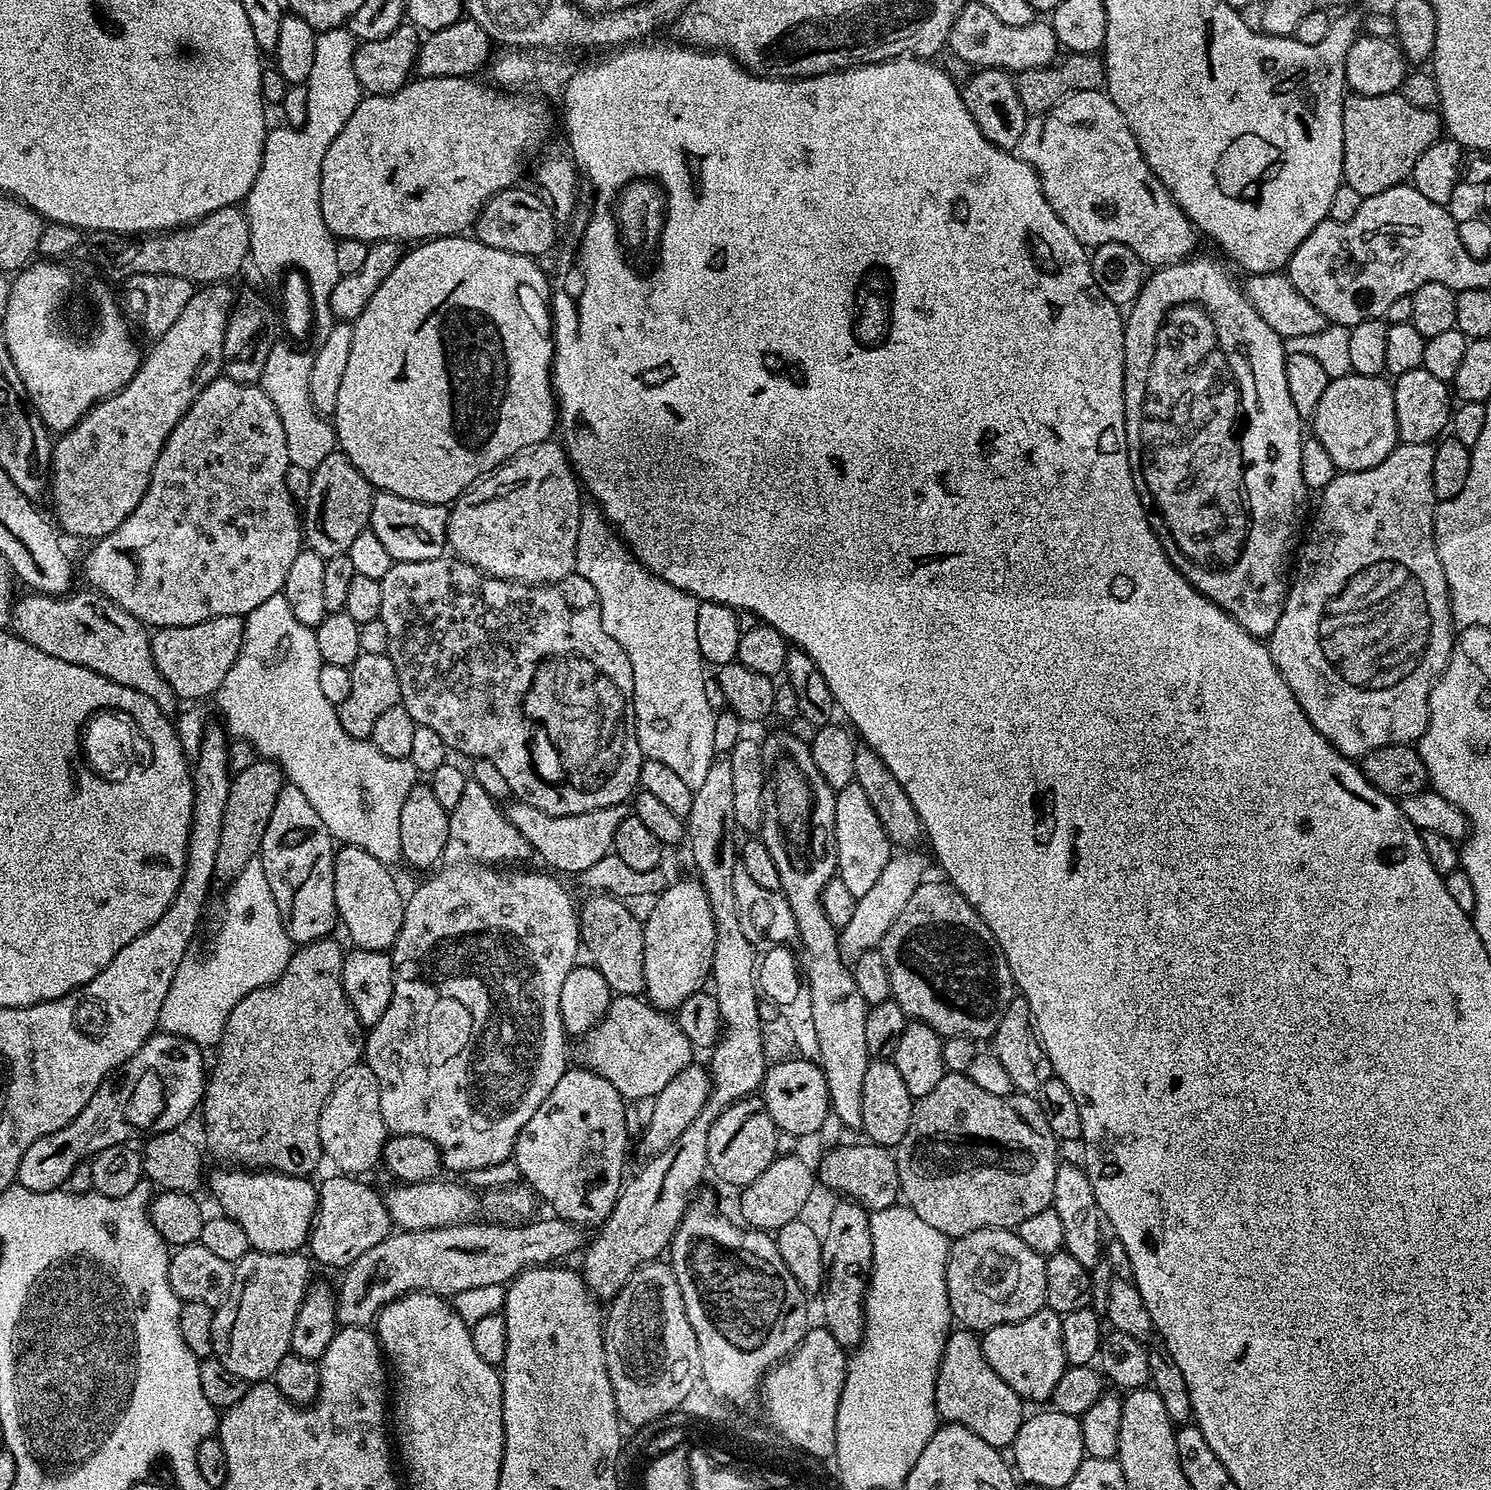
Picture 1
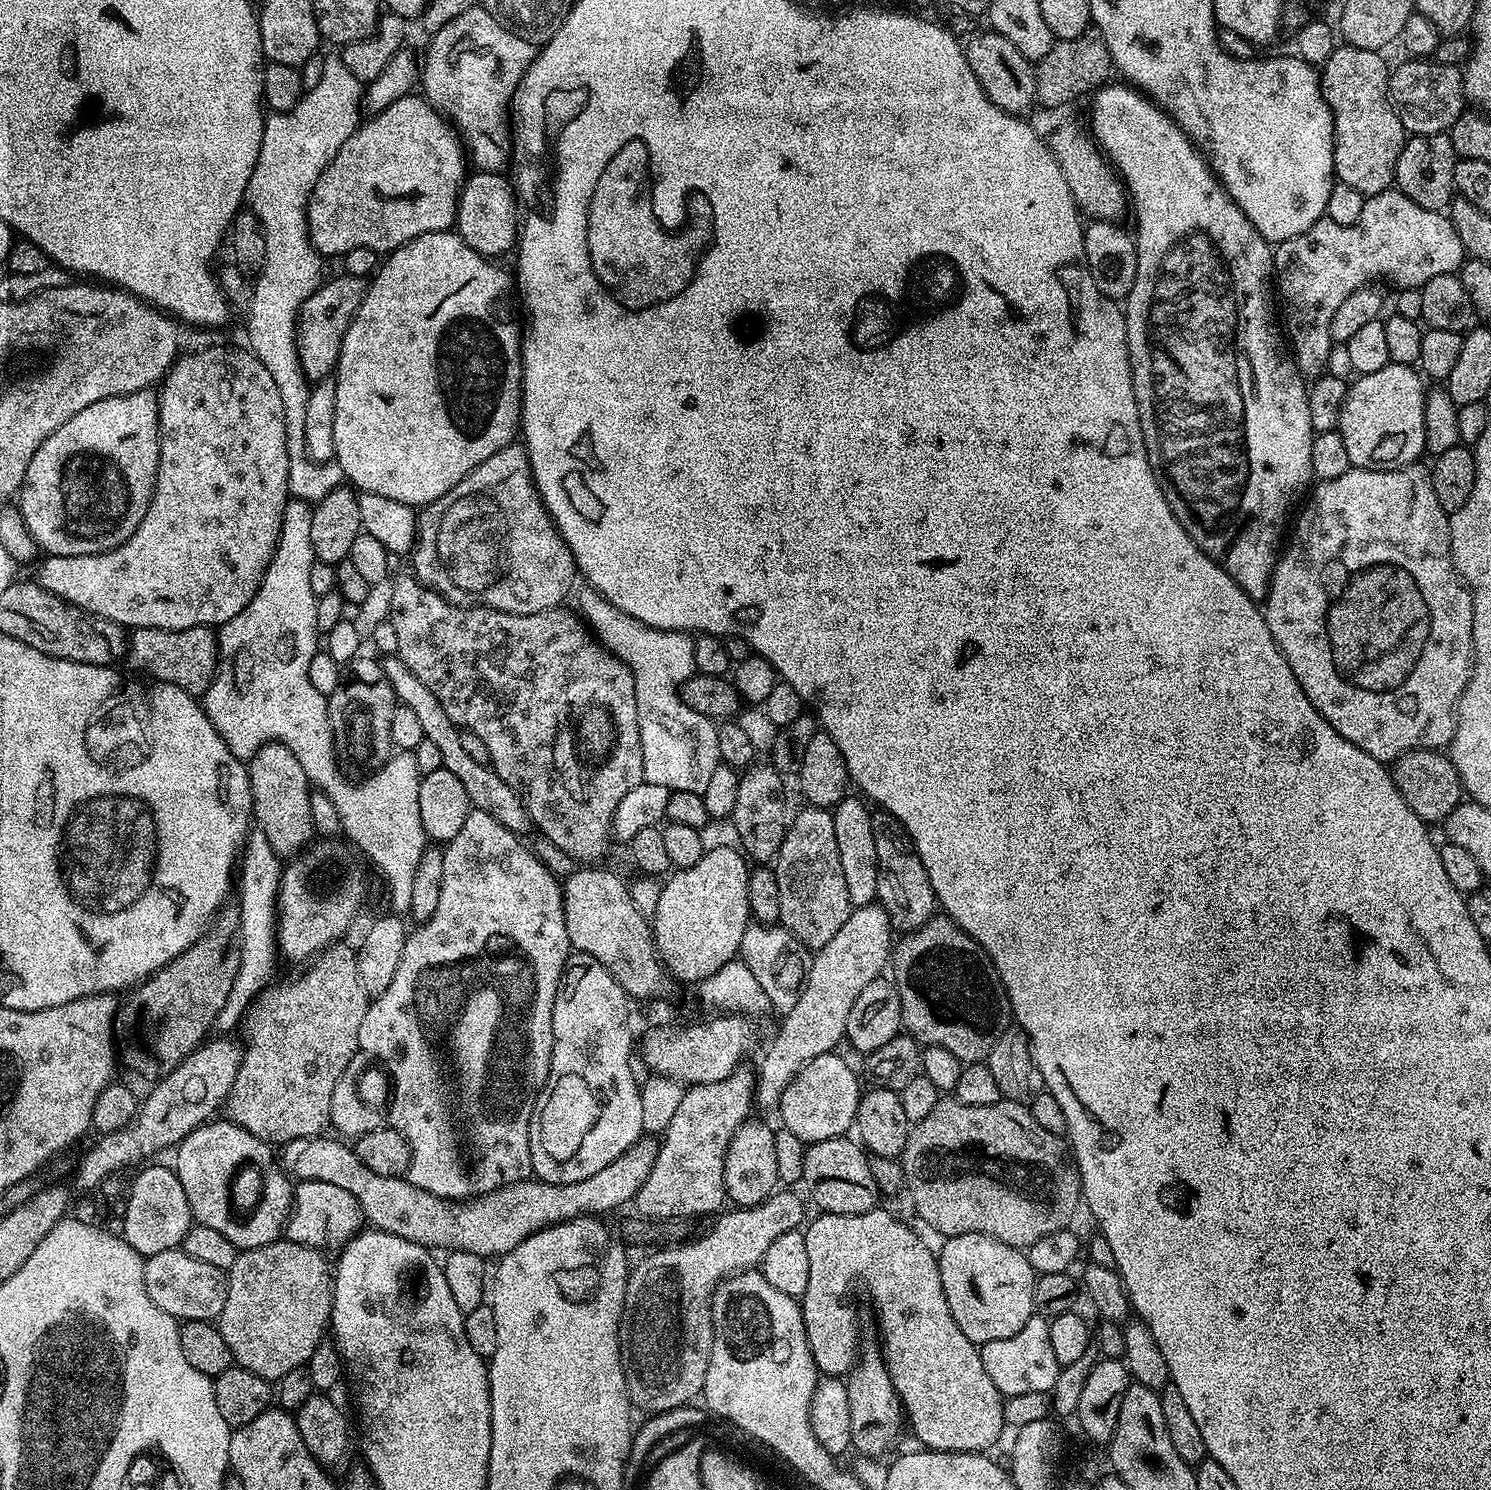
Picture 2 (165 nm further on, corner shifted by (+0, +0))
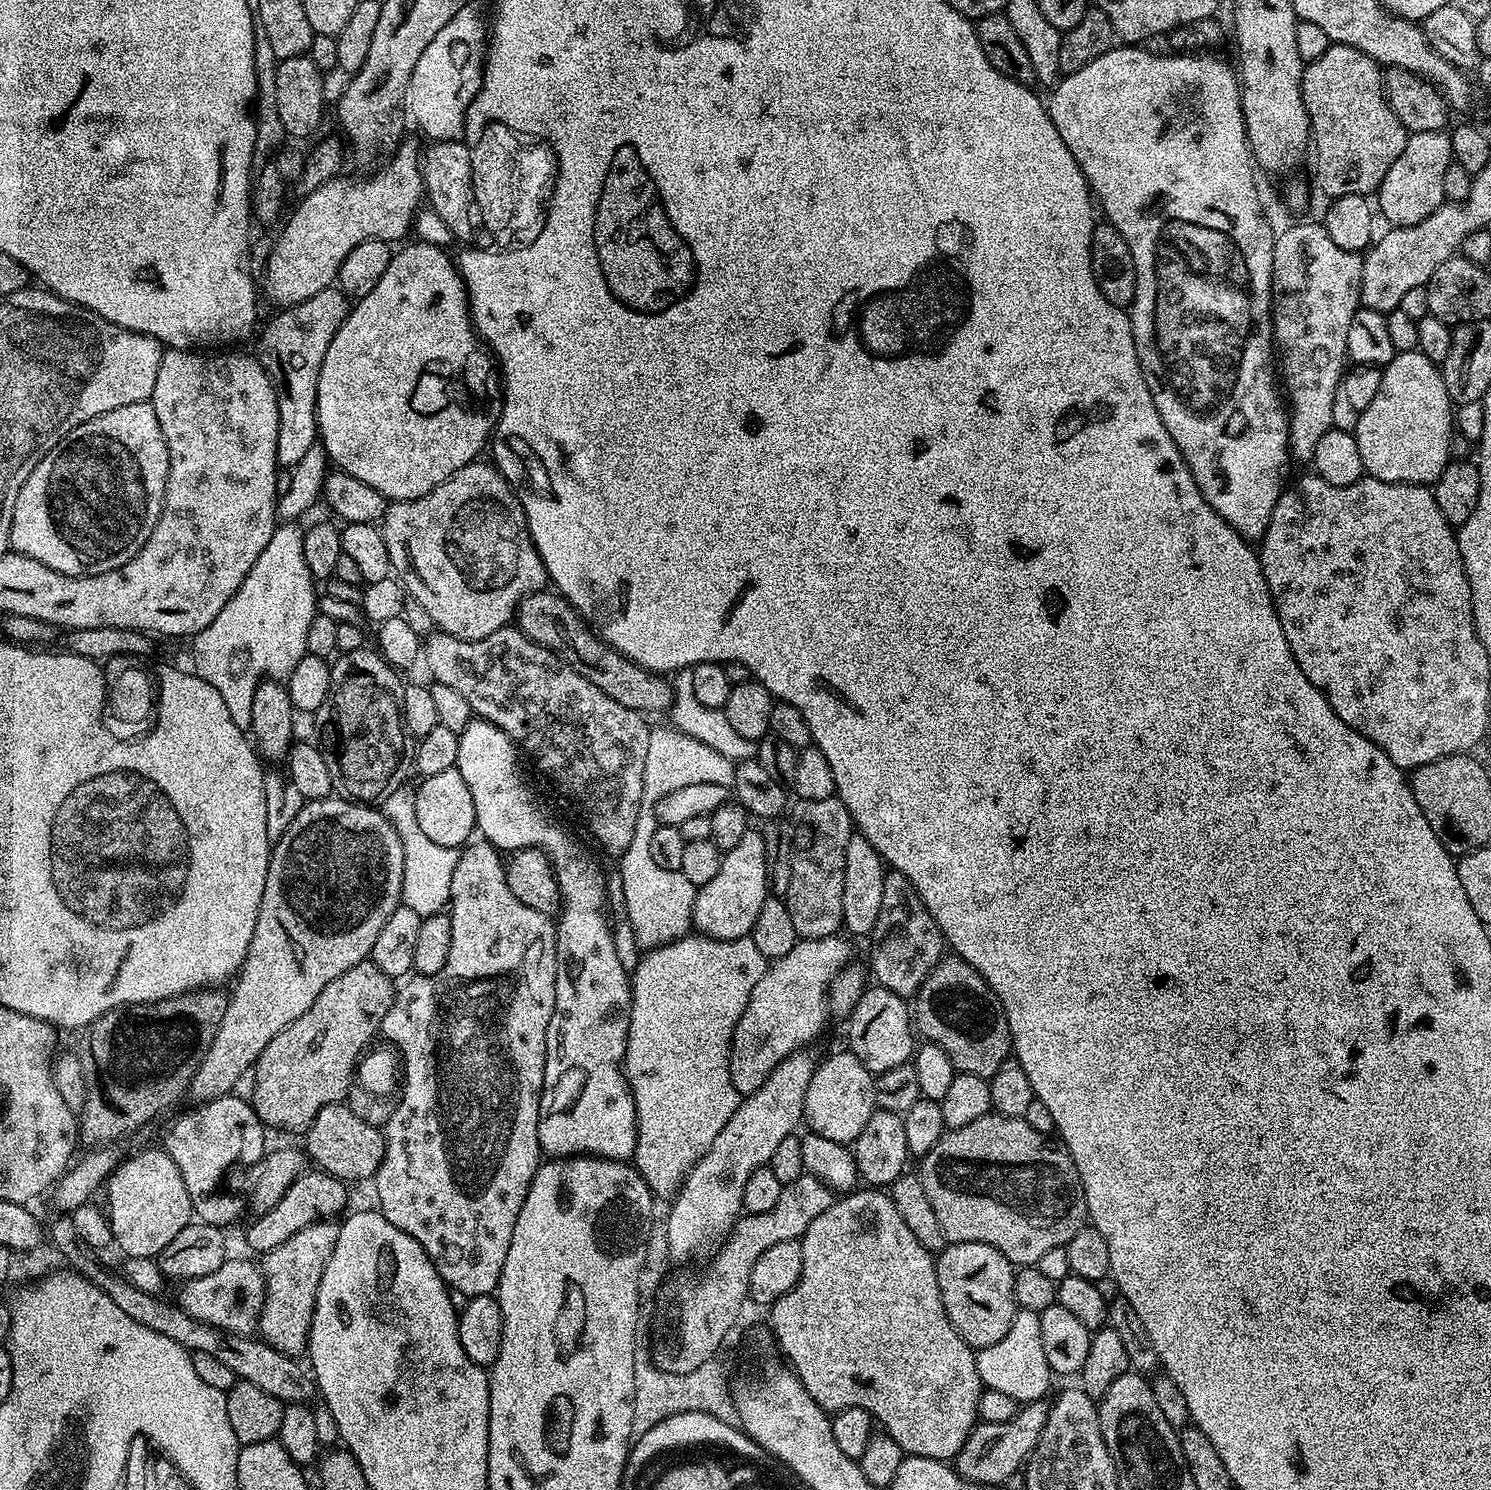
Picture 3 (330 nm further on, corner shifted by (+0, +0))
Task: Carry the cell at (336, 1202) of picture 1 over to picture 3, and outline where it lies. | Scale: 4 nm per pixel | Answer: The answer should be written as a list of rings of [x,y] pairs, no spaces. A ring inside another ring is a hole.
[[[304,1171],[282,1194],[282,1198],[278,1198],[278,1202],[273,1208],[266,1210],[266,1214],[253,1219],[253,1224],[248,1228],[249,1246],[257,1254],[263,1254],[274,1250],[274,1246],[286,1242],[286,1238],[290,1238],[290,1234],[298,1234],[298,1230],[302,1230],[308,1224],[339,1217],[345,1211],[343,1208],[348,1204],[348,1188],[349,1185],[345,1181],[331,1176],[329,1172]]]

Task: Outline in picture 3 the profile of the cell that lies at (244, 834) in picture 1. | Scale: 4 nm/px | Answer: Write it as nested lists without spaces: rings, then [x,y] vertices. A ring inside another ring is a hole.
[[[216,986],[207,988],[198,988],[194,992],[184,992],[180,996],[171,996],[165,1000],[158,1000],[155,1004],[134,1004],[130,1010],[124,1010],[117,1015],[116,1012],[107,1012],[102,1014],[98,1019],[87,1029],[88,1035],[88,1052],[92,1055],[92,1064],[96,1067],[96,1072],[100,1075],[100,1081],[97,1084],[93,1083],[89,1087],[86,1094],[86,1102],[82,1106],[82,1110],[78,1114],[78,1140],[84,1146],[108,1146],[112,1140],[120,1140],[123,1136],[128,1136],[131,1132],[139,1130],[143,1124],[148,1124],[155,1118],[159,1112],[164,1112],[180,1095],[185,1095],[189,1089],[194,1074],[198,1070],[198,1066],[202,1062],[202,1058],[206,1054],[206,1050],[210,1050],[210,1042],[214,1042],[214,1034],[218,1034],[218,1026],[222,1026],[222,1014],[226,1014],[226,1006],[228,1005],[228,996],[225,993],[220,993],[221,989]]]

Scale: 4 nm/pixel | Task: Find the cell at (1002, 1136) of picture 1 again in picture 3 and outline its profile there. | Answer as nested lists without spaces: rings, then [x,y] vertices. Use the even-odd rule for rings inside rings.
[[[989,1114],[978,1118],[977,1121],[970,1122],[970,1126],[949,1128],[942,1138],[938,1138],[938,1142],[919,1161],[918,1175],[948,1244],[982,1242],[986,1246],[994,1246],[994,1250],[1001,1252],[1013,1266],[1035,1266],[1038,1258],[1042,1258],[1042,1254],[1047,1254],[1049,1250],[1055,1248],[1064,1247],[1070,1242],[1070,1238],[1074,1238],[1074,1234],[1078,1234],[1080,1228],[1085,1227],[1088,1220],[1088,1207],[1086,1206],[1080,1175],[1074,1166],[1074,1158],[1070,1158],[1067,1148],[1061,1146],[1055,1139],[1052,1139],[1053,1141],[1048,1139],[1052,1138],[1049,1138],[1045,1133],[1034,1130],[1034,1126],[1027,1124],[1021,1117],[1001,1116],[999,1114]]]

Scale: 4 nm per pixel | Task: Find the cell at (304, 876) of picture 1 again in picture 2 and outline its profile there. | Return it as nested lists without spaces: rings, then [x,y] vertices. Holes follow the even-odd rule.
[[[273,742],[263,744],[246,765],[252,787],[252,811],[259,831],[270,838],[270,846],[274,846],[281,858],[295,856],[314,836],[310,818],[313,789],[306,770],[302,770],[302,762],[298,762],[298,758],[285,744]]]

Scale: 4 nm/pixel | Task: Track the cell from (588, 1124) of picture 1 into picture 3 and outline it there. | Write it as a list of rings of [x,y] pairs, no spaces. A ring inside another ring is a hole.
[[[473,718],[466,730],[458,735],[456,769],[462,774],[466,786],[470,786],[479,835],[504,854],[515,854],[521,848],[539,848],[548,855],[556,885],[560,888],[562,903],[555,921],[554,1014],[546,1030],[544,1093],[540,1095],[540,1151],[552,1158],[599,1156],[602,1160],[631,1161],[636,1154],[636,1107],[622,1065],[630,1030],[632,989],[629,969],[624,969],[624,960],[616,949],[616,940],[604,917],[604,872],[596,865],[595,858],[558,821],[551,820],[547,810],[536,801],[535,794],[528,789],[520,773],[520,764],[516,761],[517,745],[505,732],[489,720]]]

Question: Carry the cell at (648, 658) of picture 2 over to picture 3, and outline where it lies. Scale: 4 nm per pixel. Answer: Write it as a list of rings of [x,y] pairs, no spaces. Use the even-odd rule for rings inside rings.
[[[653,727],[650,731],[650,746],[646,750],[646,774],[642,790],[640,817],[634,826],[634,836],[630,846],[618,857],[620,864],[620,892],[624,895],[624,908],[628,911],[628,920],[632,923],[632,932],[641,944],[641,949],[660,948],[672,940],[685,935],[686,900],[684,888],[686,881],[683,874],[674,870],[662,870],[654,862],[650,851],[650,838],[658,826],[656,803],[682,786],[695,786],[701,782],[714,782],[714,786],[731,789],[735,782],[736,764],[728,761],[716,748],[711,748],[700,736],[687,736],[677,728]]]

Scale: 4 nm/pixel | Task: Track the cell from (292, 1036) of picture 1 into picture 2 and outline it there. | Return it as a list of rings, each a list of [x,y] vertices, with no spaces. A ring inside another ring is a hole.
[[[337,942],[324,949],[297,980],[261,992],[252,1001],[243,1021],[242,1028],[248,1031],[248,1045],[245,1043],[242,1048],[238,1074],[226,1101],[226,1116],[232,1123],[250,1130],[254,1138],[270,1145],[283,1146],[294,1138],[319,1136],[329,1127],[334,1082],[350,1066],[350,1058],[358,1055],[358,1030],[370,997],[358,978],[357,949],[344,943]]]

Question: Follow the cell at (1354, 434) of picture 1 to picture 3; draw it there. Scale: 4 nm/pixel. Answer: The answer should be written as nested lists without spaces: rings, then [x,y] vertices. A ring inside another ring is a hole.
[[[1418,350],[1397,352],[1389,364],[1383,365],[1378,394],[1374,394],[1370,406],[1366,406],[1366,414],[1358,418],[1354,435],[1367,475],[1391,484],[1435,485],[1436,479],[1450,462],[1451,440],[1454,435],[1454,405],[1448,397],[1443,371]]]

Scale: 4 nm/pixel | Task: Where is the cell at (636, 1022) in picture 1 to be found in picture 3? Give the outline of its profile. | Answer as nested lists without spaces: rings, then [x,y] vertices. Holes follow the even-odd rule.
[[[840,934],[813,940],[797,939],[794,950],[790,950],[790,954],[782,954],[780,960],[771,961],[765,967],[762,978],[756,980],[750,1002],[732,1035],[732,1081],[741,1097],[758,1091],[785,1058],[807,1049],[807,1044],[814,1043],[823,1034],[824,1027],[828,1024],[828,1016],[830,1017],[828,987],[842,969],[853,963],[852,948],[847,942],[849,943]]]

